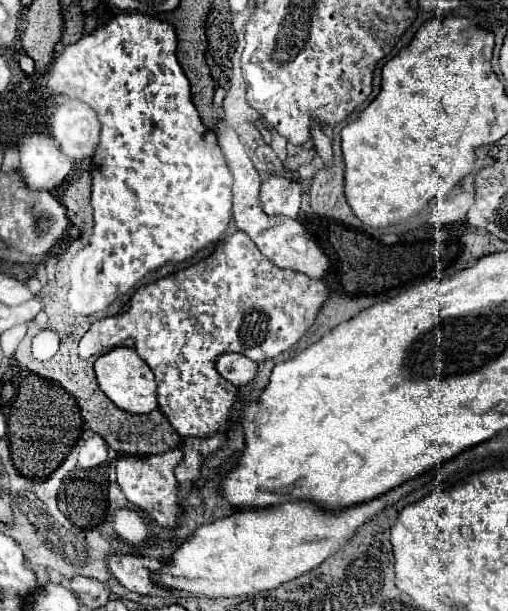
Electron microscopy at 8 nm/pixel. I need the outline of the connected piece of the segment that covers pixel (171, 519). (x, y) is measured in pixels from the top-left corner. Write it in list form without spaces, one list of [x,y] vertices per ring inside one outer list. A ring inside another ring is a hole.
[[[180,449],[167,451],[166,453],[146,456],[128,456],[118,459],[116,463],[116,475],[118,475],[118,485],[122,493],[132,501],[136,507],[144,509],[158,527],[162,529],[176,529],[184,509],[178,503],[178,481],[174,477],[176,465],[182,461],[182,451]]]

